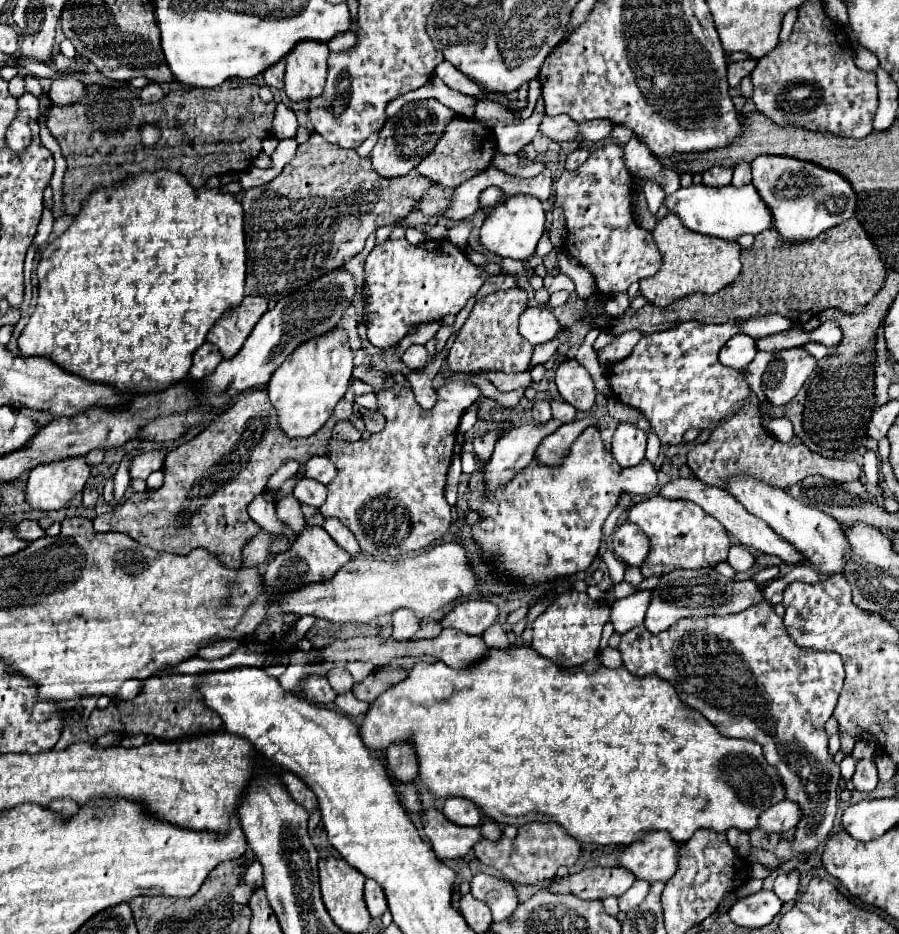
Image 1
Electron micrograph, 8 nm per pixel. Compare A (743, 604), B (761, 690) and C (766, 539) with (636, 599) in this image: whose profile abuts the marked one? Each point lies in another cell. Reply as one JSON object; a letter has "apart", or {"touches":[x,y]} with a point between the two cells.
{"A":{"touches":[647,607]},"B":{"touches":[632,629]},"C":"apart"}

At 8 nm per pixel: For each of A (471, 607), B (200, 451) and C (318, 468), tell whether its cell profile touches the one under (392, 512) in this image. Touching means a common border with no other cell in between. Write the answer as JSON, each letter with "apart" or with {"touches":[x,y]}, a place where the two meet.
{"A":"apart","B":{"touches":[327,444]},"C":{"touches":[335,469]}}

